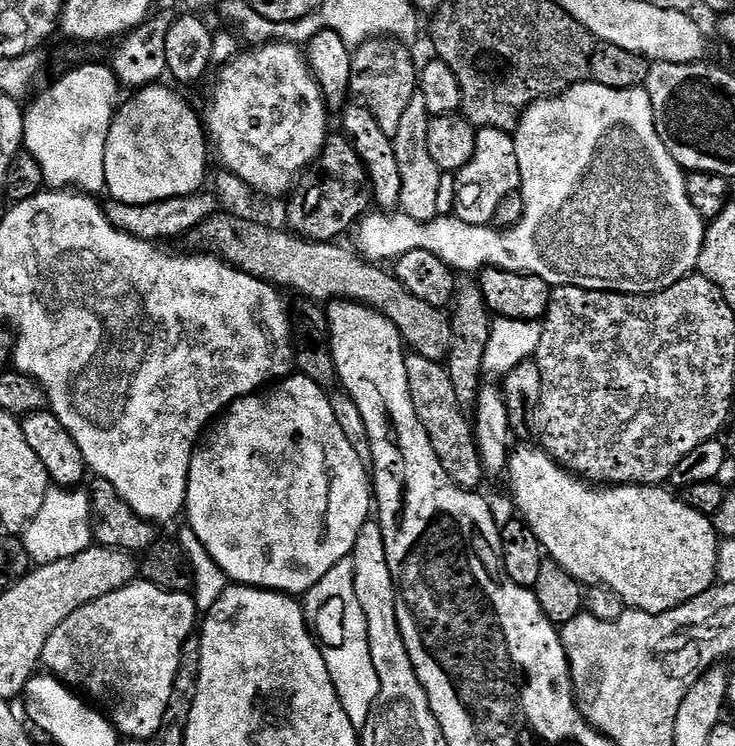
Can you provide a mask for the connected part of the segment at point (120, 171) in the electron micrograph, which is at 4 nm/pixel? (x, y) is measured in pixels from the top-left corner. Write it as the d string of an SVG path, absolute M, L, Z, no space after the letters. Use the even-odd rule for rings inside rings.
M163 84L147 85L140 88L128 102L121 103L122 108L117 109L113 115L112 124L106 138L106 192L112 195L111 199L117 204L149 204L155 200L165 200L175 196L189 196L191 192L201 191L204 180L204 171L208 168L210 160L210 144L206 139L206 128L199 115L192 113L190 105L186 104L174 91L162 86Z

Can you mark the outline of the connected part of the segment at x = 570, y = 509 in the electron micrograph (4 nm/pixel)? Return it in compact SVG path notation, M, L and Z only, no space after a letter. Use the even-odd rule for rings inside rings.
M539 447L518 448L509 455L506 480L512 483L512 500L520 511L519 519L538 538L547 559L558 562L581 585L603 585L614 590L629 609L657 616L690 602L717 583L718 535L712 521L698 510L690 510L679 495L663 492L660 486L597 486L575 472L567 472Z

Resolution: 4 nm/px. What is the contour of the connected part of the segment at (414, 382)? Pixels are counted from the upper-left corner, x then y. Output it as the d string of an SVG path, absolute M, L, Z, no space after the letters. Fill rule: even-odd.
M415 354L405 355L406 382L410 382L410 398L414 402L414 410L418 414L418 422L426 426L426 434L430 438L430 446L434 446L434 454L438 454L438 462L442 462L442 470L459 488L479 489L480 483L486 480L486 473L476 445L474 424L466 417L466 410L458 402L458 394L454 394L454 382L450 382L447 367L439 360L422 358Z

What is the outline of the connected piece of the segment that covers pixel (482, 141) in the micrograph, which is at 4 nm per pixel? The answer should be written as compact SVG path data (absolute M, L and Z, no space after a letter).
M481 128L476 134L474 158L470 158L461 172L455 173L456 207L454 214L462 222L473 224L479 228L491 225L494 210L498 210L498 202L506 198L506 194L517 191L520 187L520 171L518 170L518 154L512 132L503 132L497 128Z

